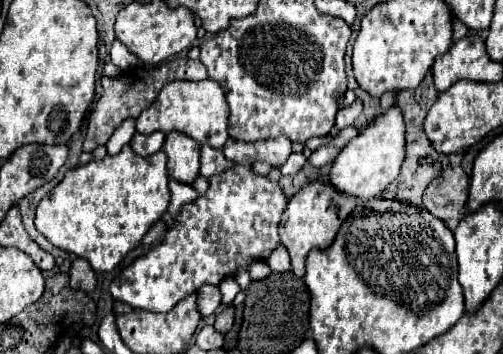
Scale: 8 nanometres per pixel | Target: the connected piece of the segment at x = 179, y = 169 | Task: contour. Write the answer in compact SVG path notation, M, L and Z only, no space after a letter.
M183 132L167 134L163 150L169 156L167 172L173 180L191 184L199 176L199 152L201 144L197 144L191 136Z

